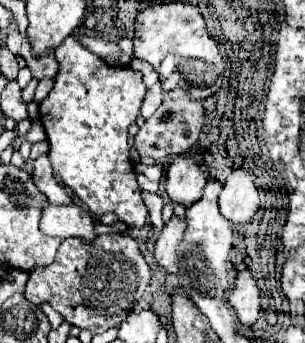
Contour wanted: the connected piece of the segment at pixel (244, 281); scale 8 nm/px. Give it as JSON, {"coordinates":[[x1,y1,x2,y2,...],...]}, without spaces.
{"coordinates":[[242,270,236,276,236,286,230,296,230,304,234,306,240,322,244,326,252,326,260,314,260,290,250,274,250,270]]}

